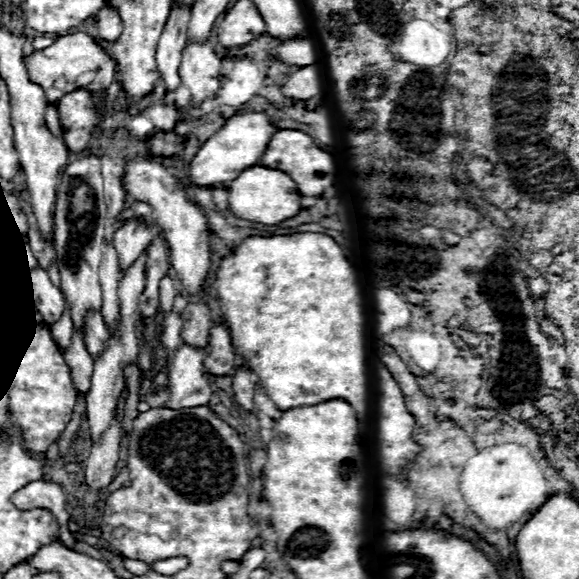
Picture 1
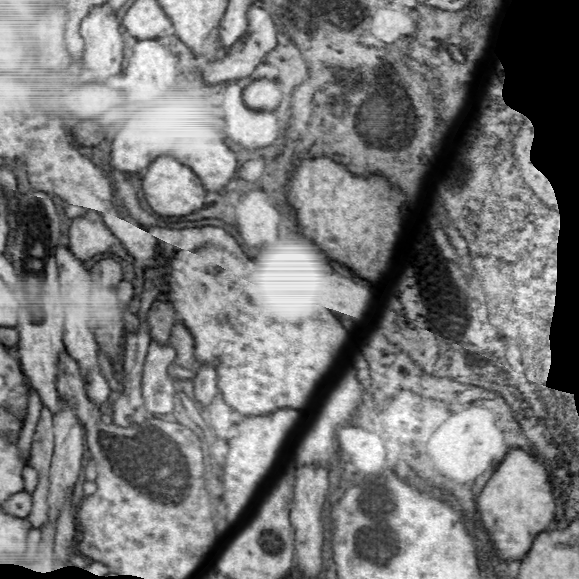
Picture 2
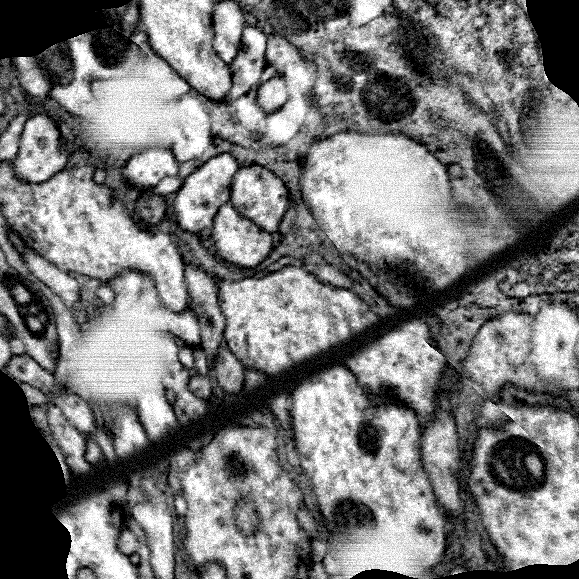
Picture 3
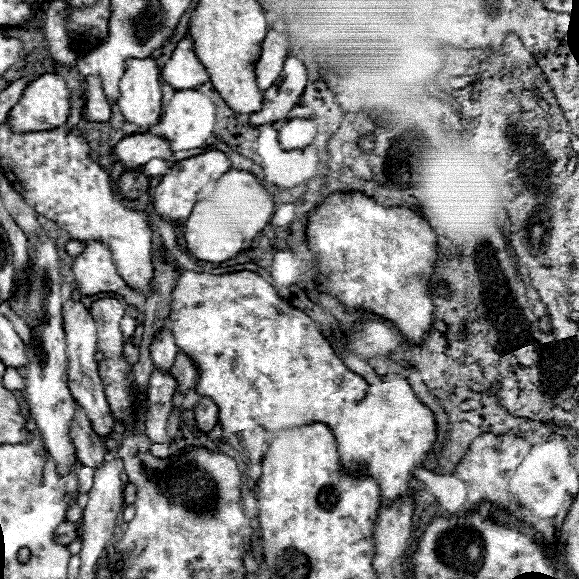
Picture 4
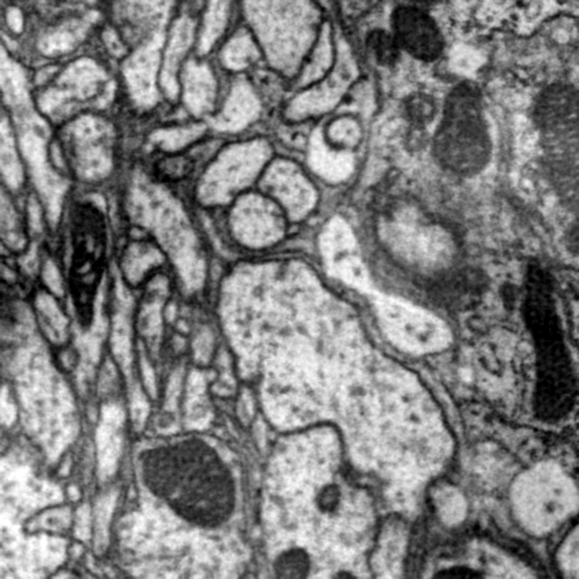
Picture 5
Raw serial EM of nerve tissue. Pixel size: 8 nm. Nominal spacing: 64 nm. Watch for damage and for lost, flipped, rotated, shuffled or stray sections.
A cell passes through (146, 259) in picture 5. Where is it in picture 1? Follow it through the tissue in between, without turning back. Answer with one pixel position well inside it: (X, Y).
(130, 241)

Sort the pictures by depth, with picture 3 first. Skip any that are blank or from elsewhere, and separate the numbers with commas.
3, 4, 2, 5, 1

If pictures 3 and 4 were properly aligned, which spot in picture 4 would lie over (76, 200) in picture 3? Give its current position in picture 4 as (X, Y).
(69, 156)

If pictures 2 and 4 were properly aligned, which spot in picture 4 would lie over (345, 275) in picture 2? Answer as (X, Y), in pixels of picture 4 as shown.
(370, 313)

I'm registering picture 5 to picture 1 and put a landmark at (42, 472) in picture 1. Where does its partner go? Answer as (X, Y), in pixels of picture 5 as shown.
(52, 498)

